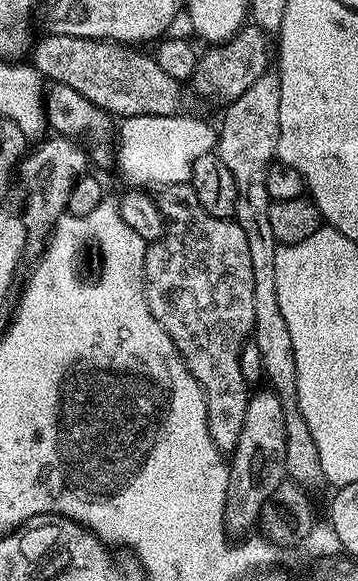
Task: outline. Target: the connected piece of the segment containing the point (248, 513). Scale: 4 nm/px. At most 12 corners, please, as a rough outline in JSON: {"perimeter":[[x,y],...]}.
{"perimeter":[[250,393],[228,459],[225,529],[249,530],[286,481],[287,424]]}

